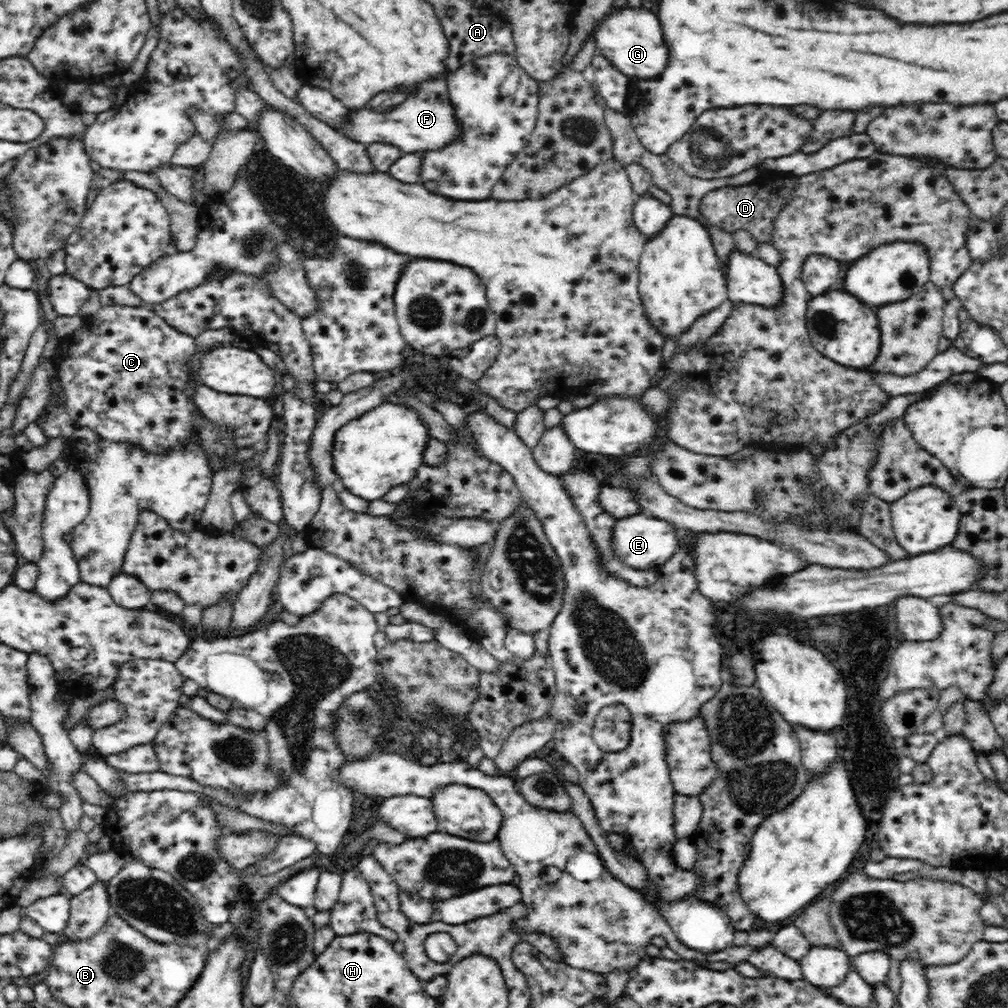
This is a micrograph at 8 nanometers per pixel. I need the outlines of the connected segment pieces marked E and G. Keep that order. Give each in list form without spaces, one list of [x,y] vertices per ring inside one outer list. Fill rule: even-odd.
[[[644,512],[618,519],[611,538],[612,552],[624,565],[638,570],[655,570],[662,566],[680,548],[679,540],[683,531]]]
[[[626,7],[614,12],[596,26],[594,39],[603,54],[622,74],[630,78],[658,78],[668,64],[668,50],[659,18],[649,10]]]

